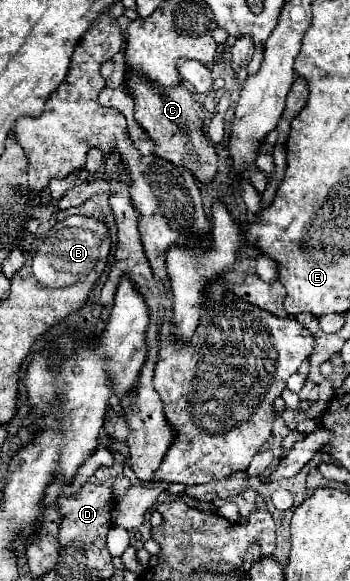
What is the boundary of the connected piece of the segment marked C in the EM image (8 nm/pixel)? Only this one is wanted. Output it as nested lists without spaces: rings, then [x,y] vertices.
[[[126,71],[126,79],[136,103],[134,117],[142,125],[148,137],[154,141],[154,155],[188,167],[196,175],[196,179],[202,183],[212,181],[218,165],[216,149],[210,147],[210,151],[190,151],[190,149],[200,149],[208,145],[208,139],[204,135],[204,109],[198,101],[194,101],[192,93],[182,85],[164,89],[152,83],[146,83],[144,79],[132,75],[130,71]]]

